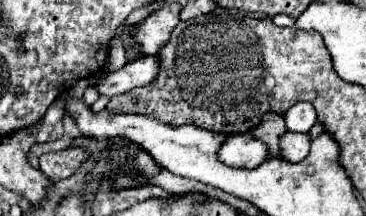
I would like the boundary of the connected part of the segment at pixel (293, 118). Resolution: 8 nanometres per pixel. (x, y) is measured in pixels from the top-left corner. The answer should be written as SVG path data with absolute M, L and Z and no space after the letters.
M298 102L284 114L284 118L290 132L310 132L310 128L316 124L316 110L308 102Z

